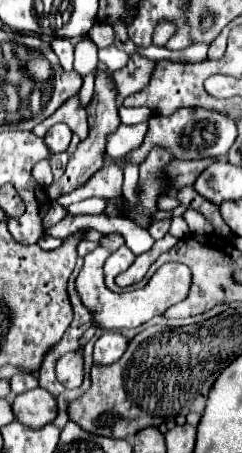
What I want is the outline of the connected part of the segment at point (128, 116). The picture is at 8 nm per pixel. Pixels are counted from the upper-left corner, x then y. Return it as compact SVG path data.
M120 105L118 113L120 113L122 123L126 123L126 125L130 125L130 123L142 123L142 121L152 117L152 111L146 109L146 107L124 107L124 105Z

